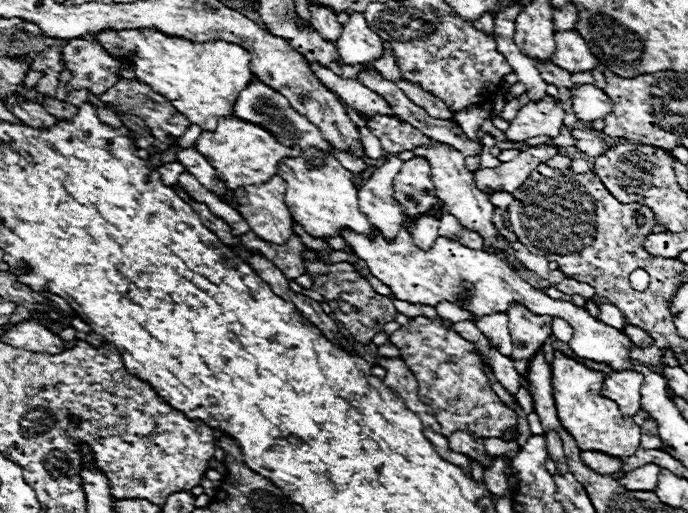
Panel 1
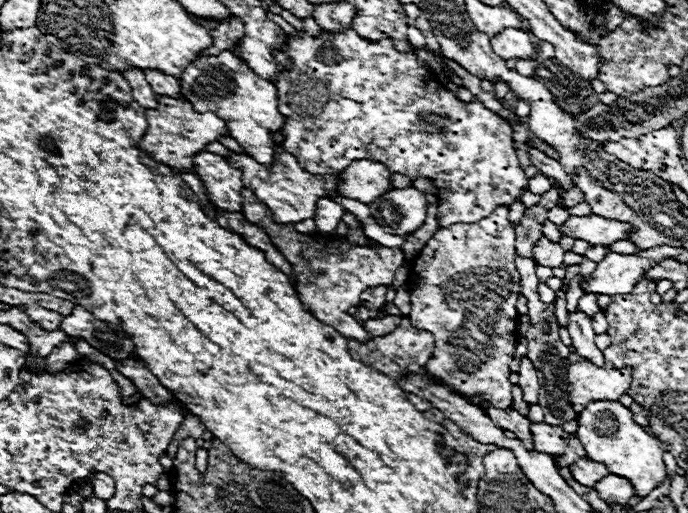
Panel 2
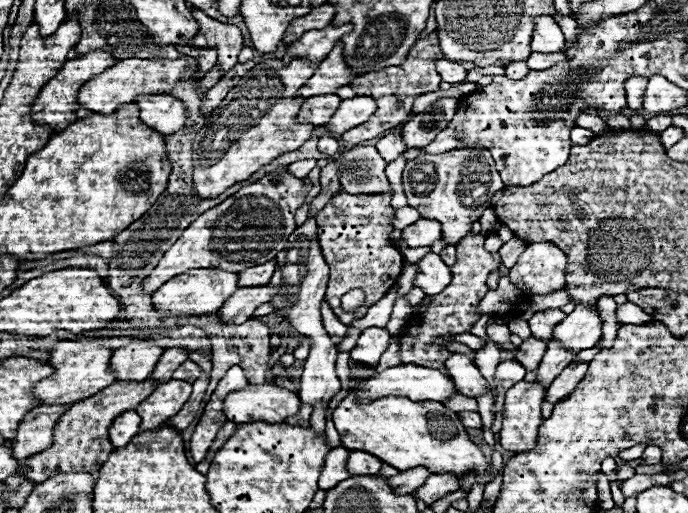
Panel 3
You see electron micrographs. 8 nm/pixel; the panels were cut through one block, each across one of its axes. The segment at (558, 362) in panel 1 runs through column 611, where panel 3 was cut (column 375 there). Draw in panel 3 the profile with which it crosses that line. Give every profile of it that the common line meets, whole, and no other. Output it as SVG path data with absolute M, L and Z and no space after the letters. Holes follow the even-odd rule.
M348 390L332 410L332 422L340 434L344 448L376 454L382 462L398 468L400 472L416 466L426 466L436 474L452 472L456 476L462 476L466 472L484 474L488 470L484 454L468 438L466 428L458 420L456 412L440 402L380 398L368 404L360 404L356 400L356 390Z

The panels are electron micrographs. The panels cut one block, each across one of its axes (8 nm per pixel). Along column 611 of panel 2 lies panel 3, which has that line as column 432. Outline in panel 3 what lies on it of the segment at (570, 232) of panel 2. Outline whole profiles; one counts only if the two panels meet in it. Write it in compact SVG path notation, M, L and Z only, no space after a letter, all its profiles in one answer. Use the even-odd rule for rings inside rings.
M420 218L418 222L414 222L412 226L404 228L402 238L406 240L406 244L410 248L416 246L432 246L434 242L438 242L442 238L442 230L440 230L440 222L438 220L426 220Z

